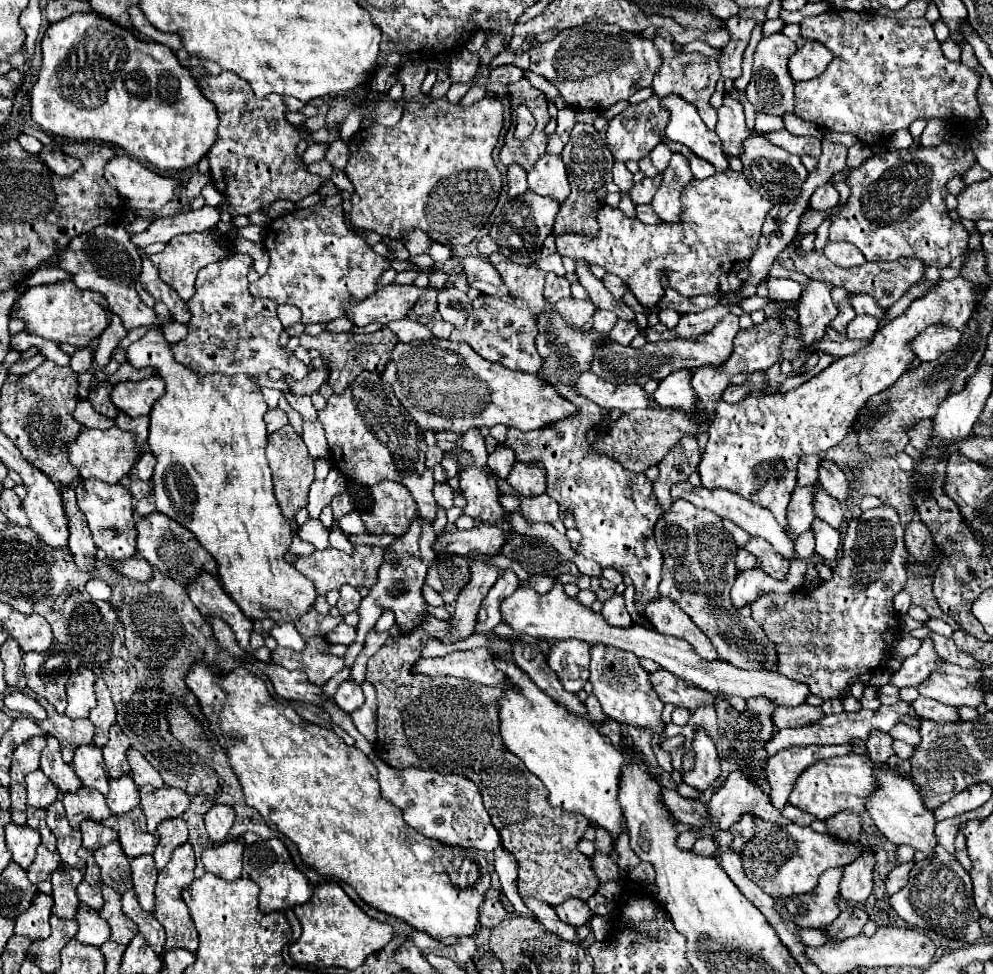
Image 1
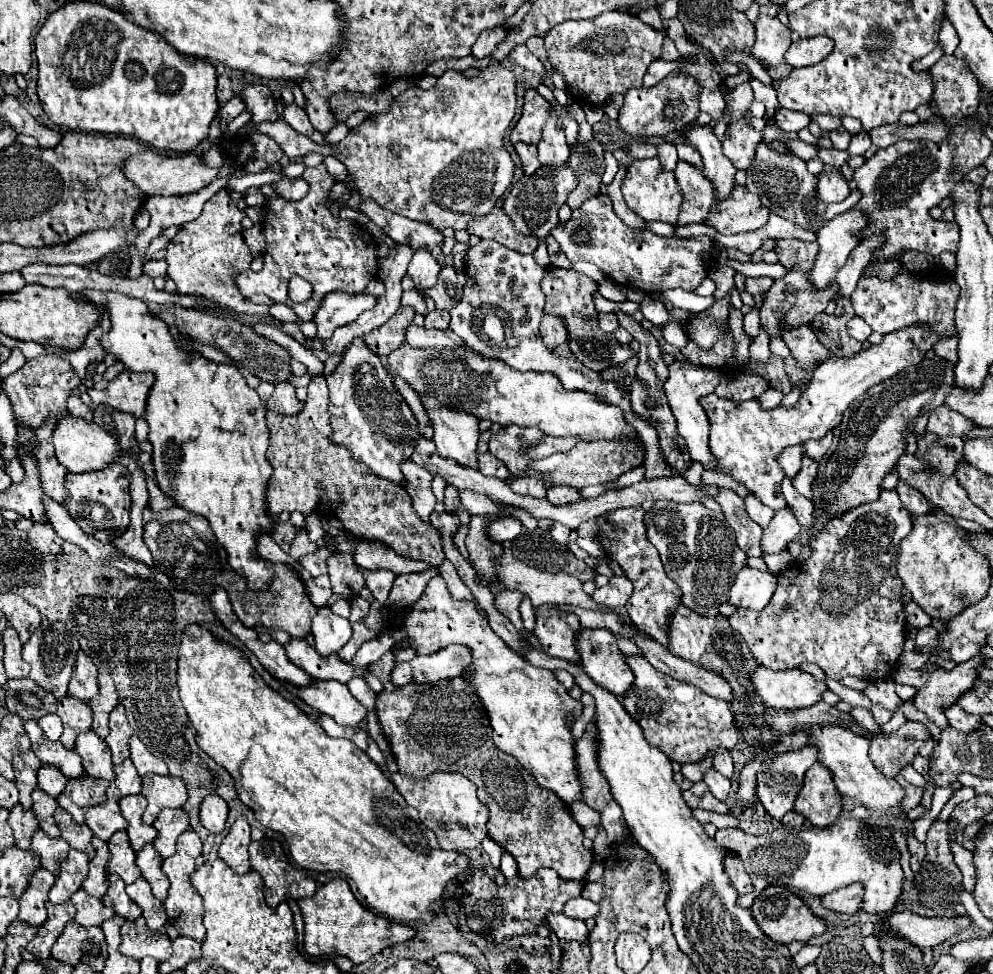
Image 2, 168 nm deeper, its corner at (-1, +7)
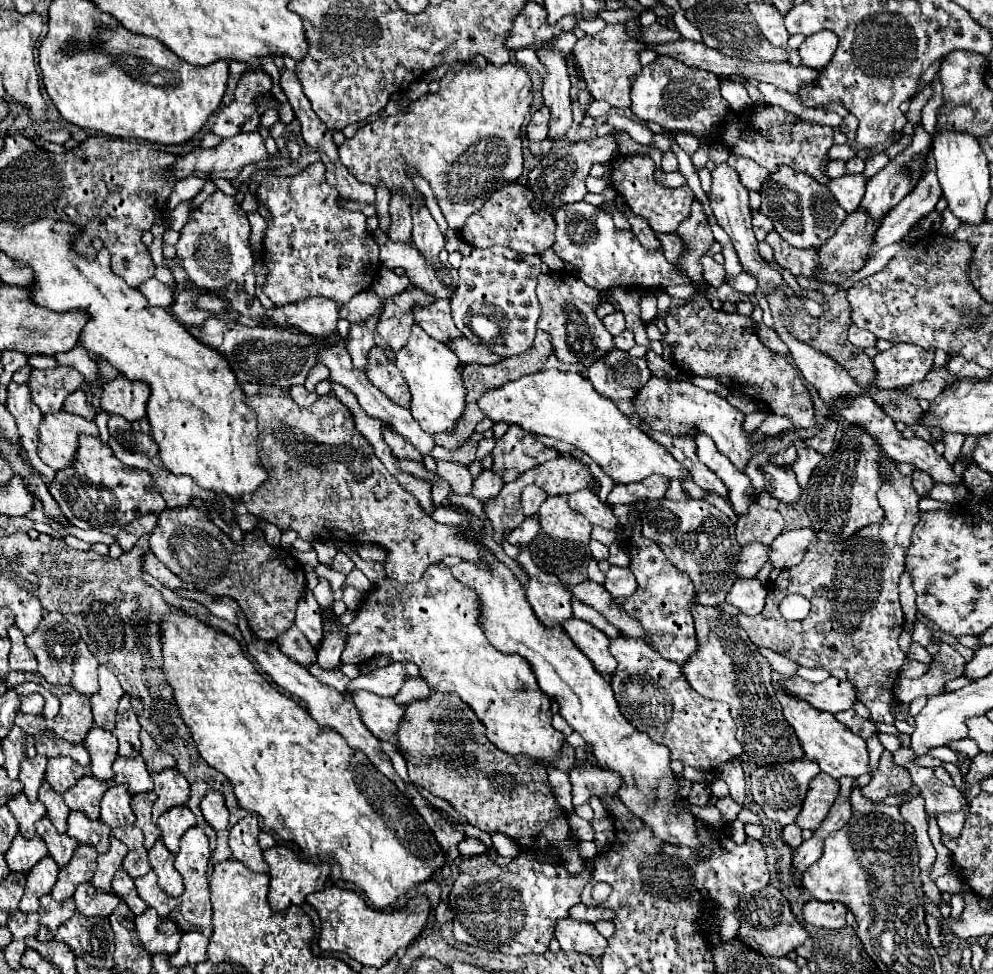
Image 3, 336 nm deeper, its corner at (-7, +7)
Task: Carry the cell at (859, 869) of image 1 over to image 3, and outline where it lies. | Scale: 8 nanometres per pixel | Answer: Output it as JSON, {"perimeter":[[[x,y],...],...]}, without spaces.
{"perimeter":[[[809,900],[803,908],[805,922],[821,928],[843,928],[849,908],[843,902]]]}

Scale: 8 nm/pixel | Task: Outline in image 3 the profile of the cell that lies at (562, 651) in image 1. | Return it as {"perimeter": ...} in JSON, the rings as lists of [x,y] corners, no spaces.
{"perimeter":[[[521,546],[521,554],[517,556],[517,562],[525,566],[525,570],[529,572],[531,580],[525,592],[539,622],[551,628],[551,626],[561,626],[565,620],[573,618],[571,594],[563,590],[563,584],[559,582],[557,576],[547,574],[533,564],[527,546]]]}

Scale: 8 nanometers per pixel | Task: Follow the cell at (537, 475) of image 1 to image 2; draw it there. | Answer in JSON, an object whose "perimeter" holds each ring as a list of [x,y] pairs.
{"perimeter":[[[517,478],[511,484],[511,490],[519,496],[533,496],[533,498],[545,498],[545,484],[537,478]]]}

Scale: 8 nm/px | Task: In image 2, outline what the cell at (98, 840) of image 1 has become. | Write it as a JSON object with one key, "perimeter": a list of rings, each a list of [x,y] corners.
{"perimeter":[[[107,800],[103,804],[91,806],[85,814],[85,824],[101,840],[109,840],[117,830],[125,830],[125,826],[127,826],[127,822],[119,810],[119,804],[115,800]]]}

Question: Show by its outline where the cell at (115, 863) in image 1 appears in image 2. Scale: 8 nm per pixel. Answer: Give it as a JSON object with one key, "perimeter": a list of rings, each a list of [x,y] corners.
{"perimeter":[[[125,830],[115,832],[107,844],[109,844],[109,852],[111,852],[109,872],[119,874],[125,884],[135,882],[141,876],[141,872],[139,872],[139,868],[135,864],[135,852],[133,852],[133,848],[129,844],[127,832]]]}

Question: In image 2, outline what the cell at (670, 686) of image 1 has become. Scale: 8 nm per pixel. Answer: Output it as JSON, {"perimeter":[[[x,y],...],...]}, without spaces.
{"perimeter":[[[625,656],[625,662],[631,668],[635,680],[633,686],[625,692],[621,704],[627,714],[639,722],[649,744],[657,746],[679,764],[701,762],[707,758],[707,754],[715,754],[717,748],[735,748],[739,732],[733,724],[733,714],[725,700],[711,698],[697,686],[689,688],[689,684],[677,682],[667,674],[653,670],[653,666],[649,666],[649,662],[645,662],[641,656]]]}

